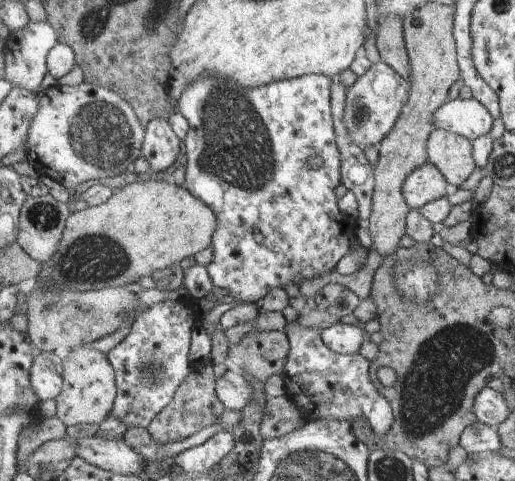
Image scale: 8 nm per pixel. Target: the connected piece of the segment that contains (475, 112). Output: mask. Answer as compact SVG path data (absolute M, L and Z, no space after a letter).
M472 97L448 100L435 113L435 127L452 130L468 139L478 140L492 131L495 117L487 106Z

